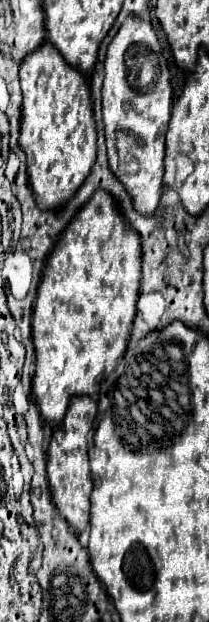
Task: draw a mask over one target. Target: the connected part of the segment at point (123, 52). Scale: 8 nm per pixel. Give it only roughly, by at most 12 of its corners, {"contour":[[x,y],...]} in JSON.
{"contour":[[127,18],[105,58],[109,168],[159,208],[171,74],[151,24]]}

